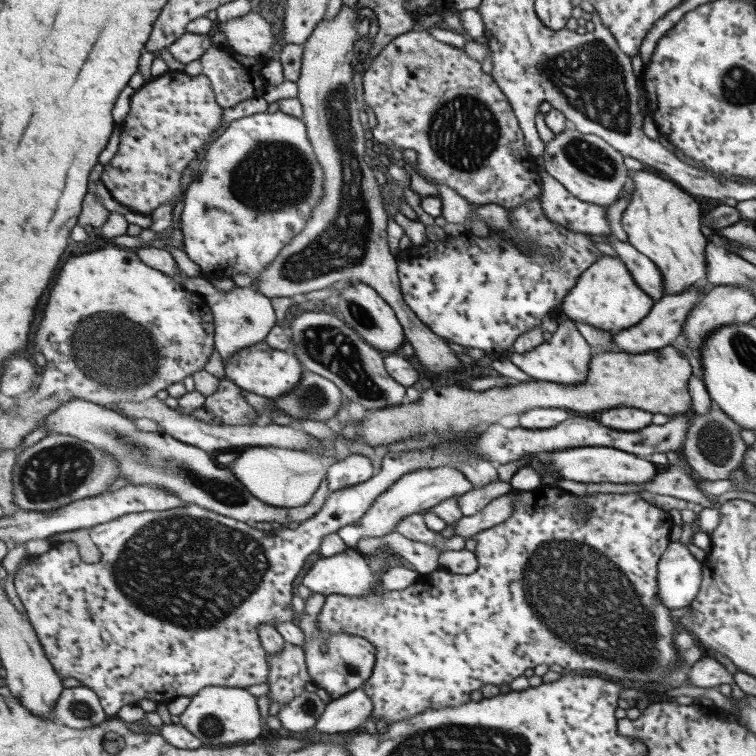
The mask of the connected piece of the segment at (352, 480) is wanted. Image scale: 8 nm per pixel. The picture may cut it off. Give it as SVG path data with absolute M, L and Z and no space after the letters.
M355 454L331 465L328 468L327 479L332 493L367 482L373 474L375 474L375 468L371 460Z

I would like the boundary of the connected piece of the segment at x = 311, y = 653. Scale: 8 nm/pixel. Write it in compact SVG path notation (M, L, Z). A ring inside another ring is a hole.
M317 592L312 593L304 600L304 607L296 619L297 625L305 631L304 650L308 672L313 678L312 688L327 690L327 694L337 700L353 690L363 688L374 672L377 661L377 646L363 636L349 633L341 633L332 636L330 640L325 639L321 633L317 616L325 602L325 596Z

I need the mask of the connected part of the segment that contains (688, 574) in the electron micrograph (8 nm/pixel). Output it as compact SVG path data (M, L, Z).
M670 542L657 561L657 596L663 606L667 606L667 610L688 606L699 592L701 573L701 563L689 552L687 544Z

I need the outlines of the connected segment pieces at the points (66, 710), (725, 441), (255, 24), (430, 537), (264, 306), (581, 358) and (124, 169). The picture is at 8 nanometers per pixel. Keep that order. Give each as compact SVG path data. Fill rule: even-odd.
M83 684L65 688L57 700L55 716L58 722L77 730L99 726L109 718L97 692Z
M713 406L709 413L695 416L685 436L682 448L682 460L699 478L713 482L727 481L735 468L741 469L743 456L747 446L739 436L741 429L737 427L721 410Z
M256 9L222 23L220 30L227 39L228 47L237 54L273 58L273 27Z
M419 513L407 516L397 526L396 531L403 537L410 538L415 542L431 544L431 546L439 548L441 552L445 552L445 550L465 550L465 540L467 538L455 536L445 539L441 533L434 532L426 526L424 514Z
M183 273L183 282L185 282L186 289L200 293L208 299L216 320L216 350L222 357L225 366L227 360L233 354L237 354L239 350L265 341L269 332L278 323L271 298L265 296L261 291L253 290L250 286L233 287L230 291L221 292L207 279L187 276L185 273Z
M563 321L557 330L551 335L551 339L541 343L528 352L511 352L509 360L520 370L536 380L547 382L559 382L559 384L579 384L587 376L589 360L593 354L593 348L585 342L585 339L575 329L573 321Z
M168 69L159 77L145 82L130 98L130 111L123 120L121 146L115 158L104 165L101 181L117 202L135 212L153 213L163 204L179 204L185 197L183 172L193 160L201 160L206 155L207 146L213 143L213 134L223 126L225 107L216 99L212 80L201 73L189 76L183 71Z

